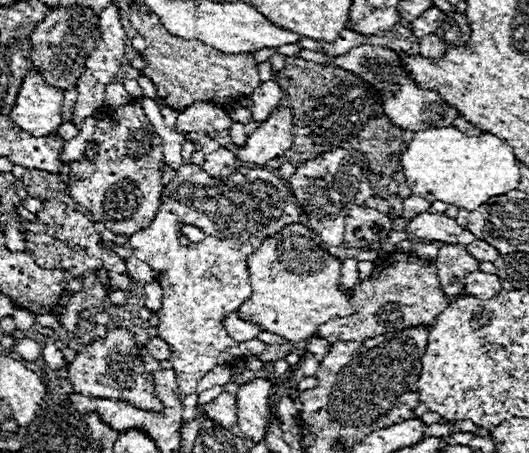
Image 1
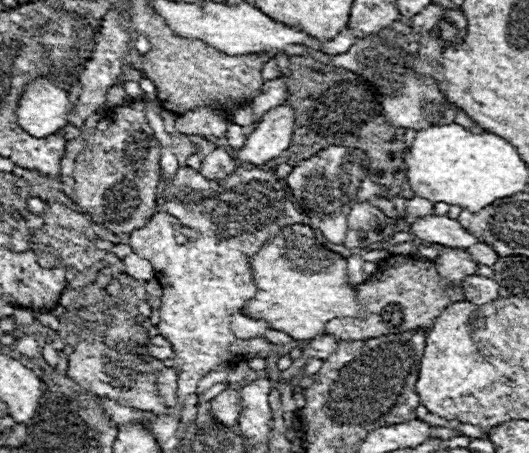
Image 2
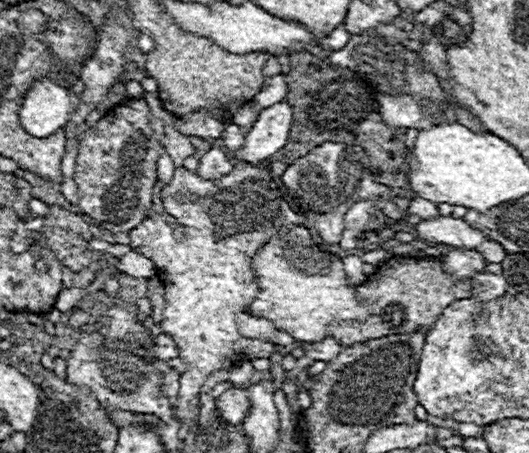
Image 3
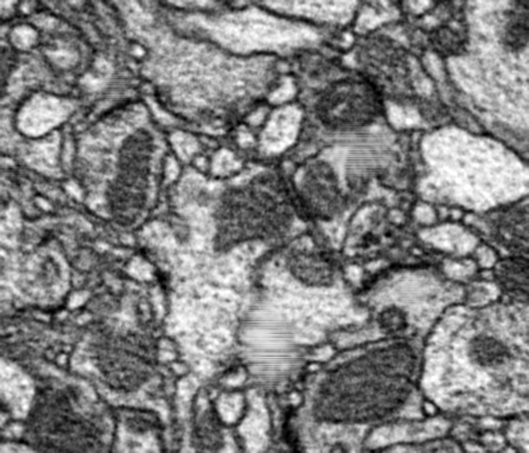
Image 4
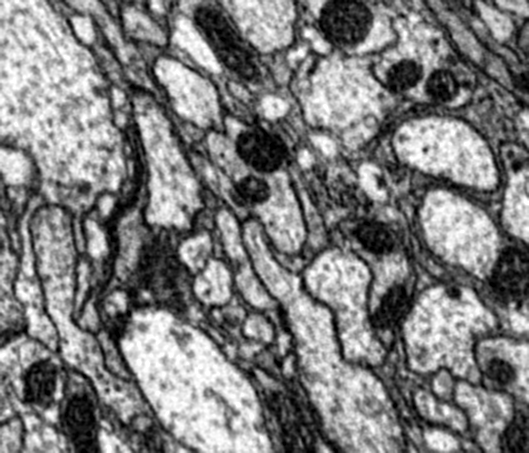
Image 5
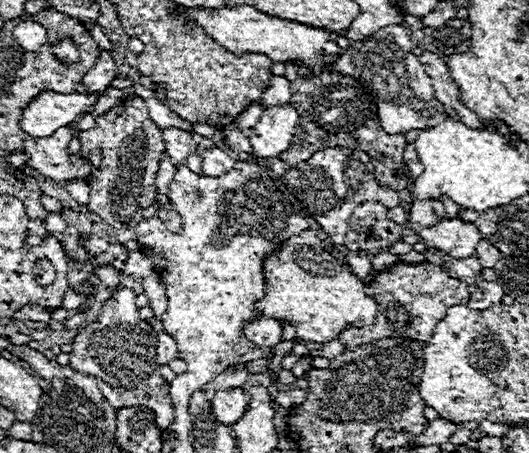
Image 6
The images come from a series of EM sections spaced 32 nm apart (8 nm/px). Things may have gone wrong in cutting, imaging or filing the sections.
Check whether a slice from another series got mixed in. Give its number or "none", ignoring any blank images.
5

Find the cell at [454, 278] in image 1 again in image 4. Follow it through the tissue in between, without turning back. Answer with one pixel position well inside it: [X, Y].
[462, 271]

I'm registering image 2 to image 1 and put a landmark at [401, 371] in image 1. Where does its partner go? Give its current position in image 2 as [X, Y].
[402, 371]

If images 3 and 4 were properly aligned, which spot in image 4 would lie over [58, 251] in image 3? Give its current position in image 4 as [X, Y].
[66, 251]

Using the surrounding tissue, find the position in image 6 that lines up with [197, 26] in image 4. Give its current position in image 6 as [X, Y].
[193, 21]

